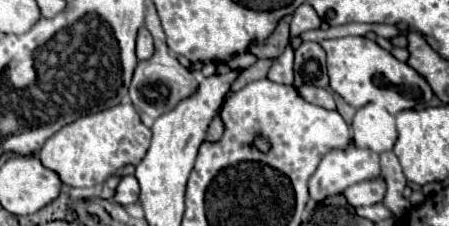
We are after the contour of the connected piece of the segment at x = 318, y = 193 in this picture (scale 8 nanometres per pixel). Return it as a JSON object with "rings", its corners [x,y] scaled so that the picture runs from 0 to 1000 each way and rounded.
{"rings":[[[788,633],[775,659],[739,659],[690,783],[690,872],[713,889],[731,863],[762,854],[788,810],[846,774],[842,686],[824,659],[802,659]]]}

